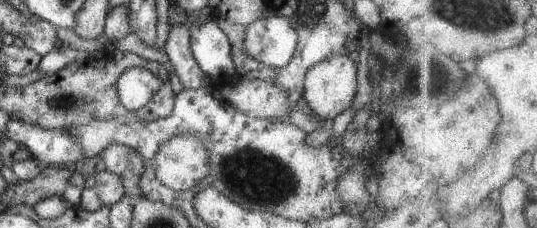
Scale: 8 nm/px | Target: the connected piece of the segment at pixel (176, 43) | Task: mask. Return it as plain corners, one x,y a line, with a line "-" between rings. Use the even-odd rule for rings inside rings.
181,23
170,28
162,49
165,50
171,64
175,67
176,76
184,88
198,89
212,84
212,81
194,59
190,49
190,40
190,24

